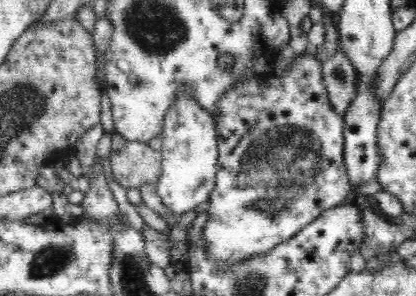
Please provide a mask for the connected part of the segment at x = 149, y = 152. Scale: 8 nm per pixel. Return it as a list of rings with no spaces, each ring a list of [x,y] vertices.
[[[120,134],[112,135],[110,156],[106,160],[111,165],[112,174],[116,183],[124,189],[139,189],[142,185],[156,184],[162,175],[161,151],[150,148],[147,143],[128,141]]]

